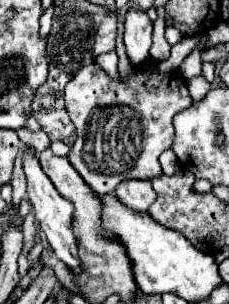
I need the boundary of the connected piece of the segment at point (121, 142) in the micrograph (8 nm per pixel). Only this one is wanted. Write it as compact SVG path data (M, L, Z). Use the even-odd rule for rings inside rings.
M152 58L134 66L134 70L136 74L124 80L124 78L110 78L98 64L90 64L80 68L78 76L74 74L74 78L66 84L66 94L64 94L66 110L78 134L68 160L76 168L76 172L84 178L84 182L100 196L114 192L122 180L128 180L128 178L152 180L154 176L158 176L162 172L158 156L170 148L170 136L174 134L172 118L176 116L176 112L182 112L192 104L186 80L178 72L160 74L158 62ZM136 118L142 118L142 146L140 146L138 158L136 158Z

